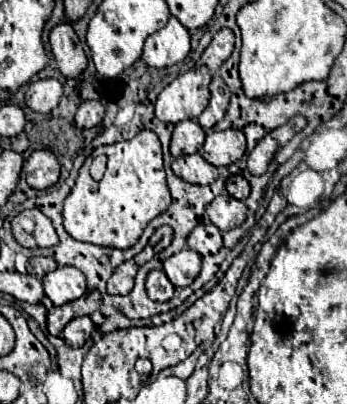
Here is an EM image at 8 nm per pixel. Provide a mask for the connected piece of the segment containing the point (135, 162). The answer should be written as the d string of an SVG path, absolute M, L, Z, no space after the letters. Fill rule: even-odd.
M141 129L133 139L101 145L97 147L79 169L79 177L75 187L65 199L63 205L63 225L65 231L85 243L115 247L115 249L129 249L133 247L147 223L163 213L171 205L171 193L165 181L163 157L159 137L151 129ZM105 153L109 157L107 171L101 181L95 181L89 173L93 157Z

